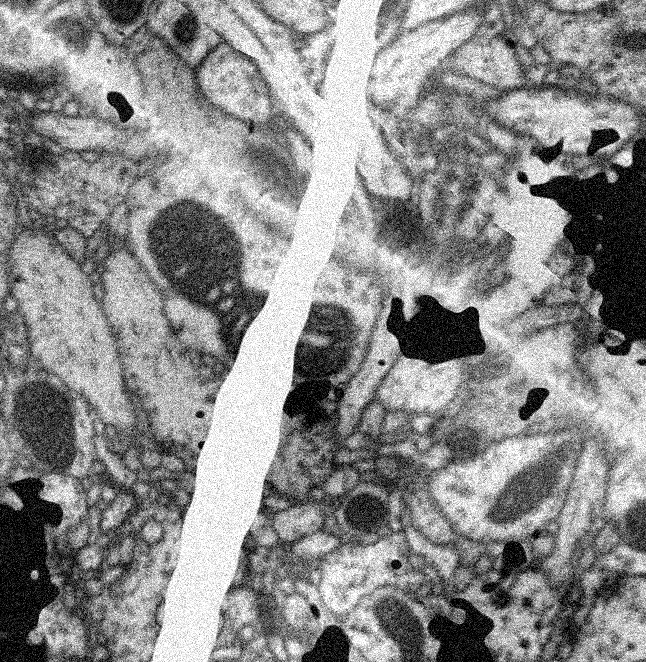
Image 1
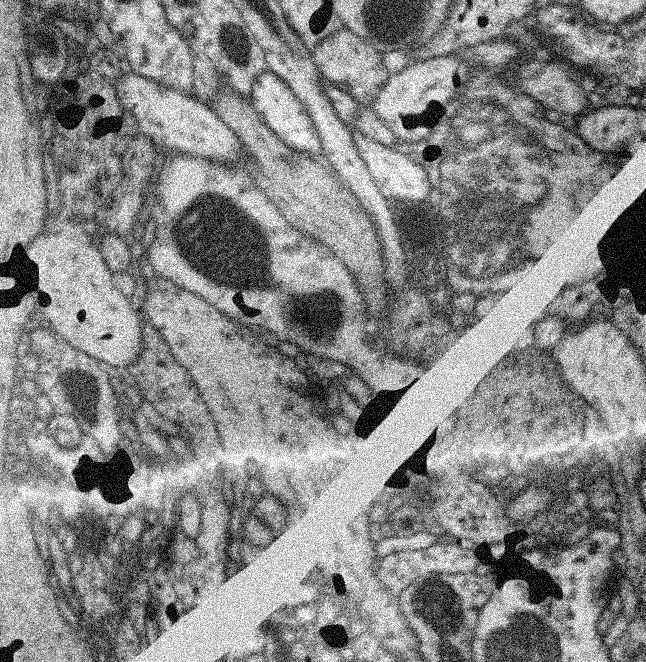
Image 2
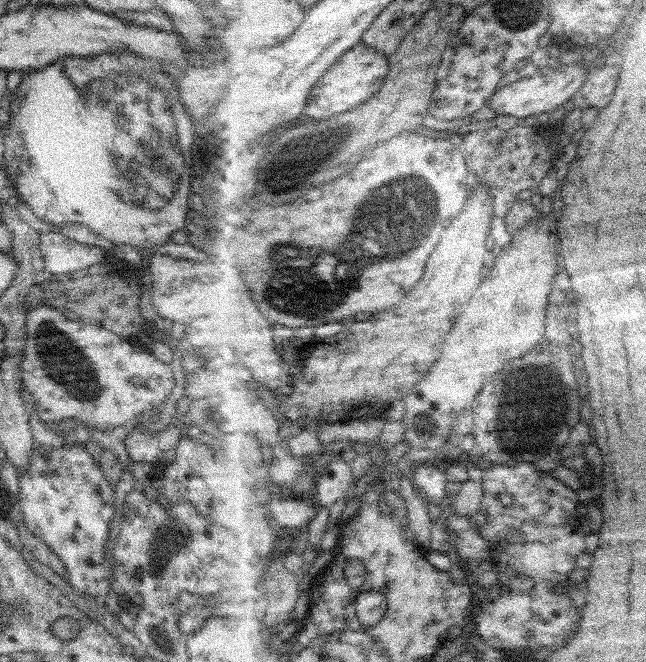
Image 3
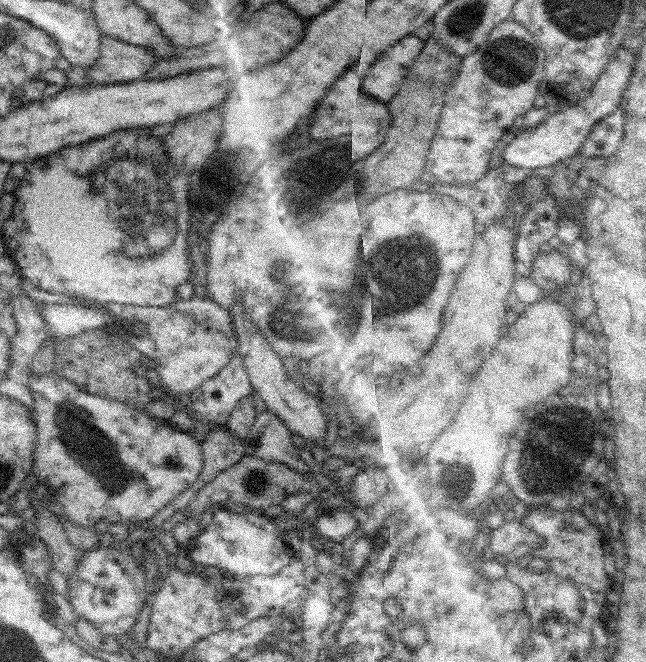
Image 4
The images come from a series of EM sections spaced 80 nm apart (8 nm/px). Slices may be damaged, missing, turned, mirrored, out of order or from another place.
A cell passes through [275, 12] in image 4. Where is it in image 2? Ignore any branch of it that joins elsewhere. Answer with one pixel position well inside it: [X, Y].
[346, 60]

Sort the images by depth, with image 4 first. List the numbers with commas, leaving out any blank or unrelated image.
4, 3, 1, 2

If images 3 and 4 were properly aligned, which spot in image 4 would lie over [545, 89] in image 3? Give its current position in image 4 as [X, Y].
[547, 139]

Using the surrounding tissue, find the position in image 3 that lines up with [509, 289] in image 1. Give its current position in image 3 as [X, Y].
[107, 203]

